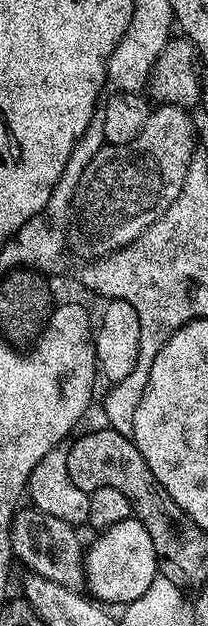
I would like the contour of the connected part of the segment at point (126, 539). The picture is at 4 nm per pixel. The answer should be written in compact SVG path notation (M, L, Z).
M132 518L125 522L117 522L117 526L104 528L96 536L99 537L92 544L86 545L83 557L86 591L96 601L107 606L112 606L111 604L126 606L141 598L141 594L149 590L149 582L153 582L159 570L149 530L145 530L140 520Z

